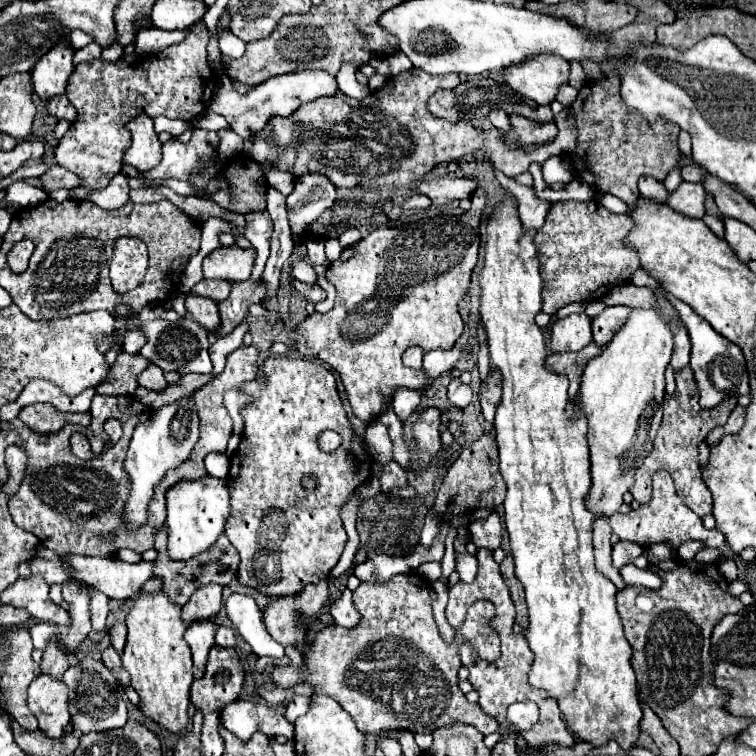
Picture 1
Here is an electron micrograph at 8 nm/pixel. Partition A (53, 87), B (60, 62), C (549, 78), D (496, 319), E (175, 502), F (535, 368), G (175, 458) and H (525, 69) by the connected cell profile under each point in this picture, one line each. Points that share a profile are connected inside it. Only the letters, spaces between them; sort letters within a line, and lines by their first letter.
A B
C H
D F
E
G

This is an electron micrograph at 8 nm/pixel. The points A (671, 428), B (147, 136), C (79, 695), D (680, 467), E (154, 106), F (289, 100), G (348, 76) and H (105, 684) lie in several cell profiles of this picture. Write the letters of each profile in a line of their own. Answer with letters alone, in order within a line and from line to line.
A D
B
C H
E
F
G

